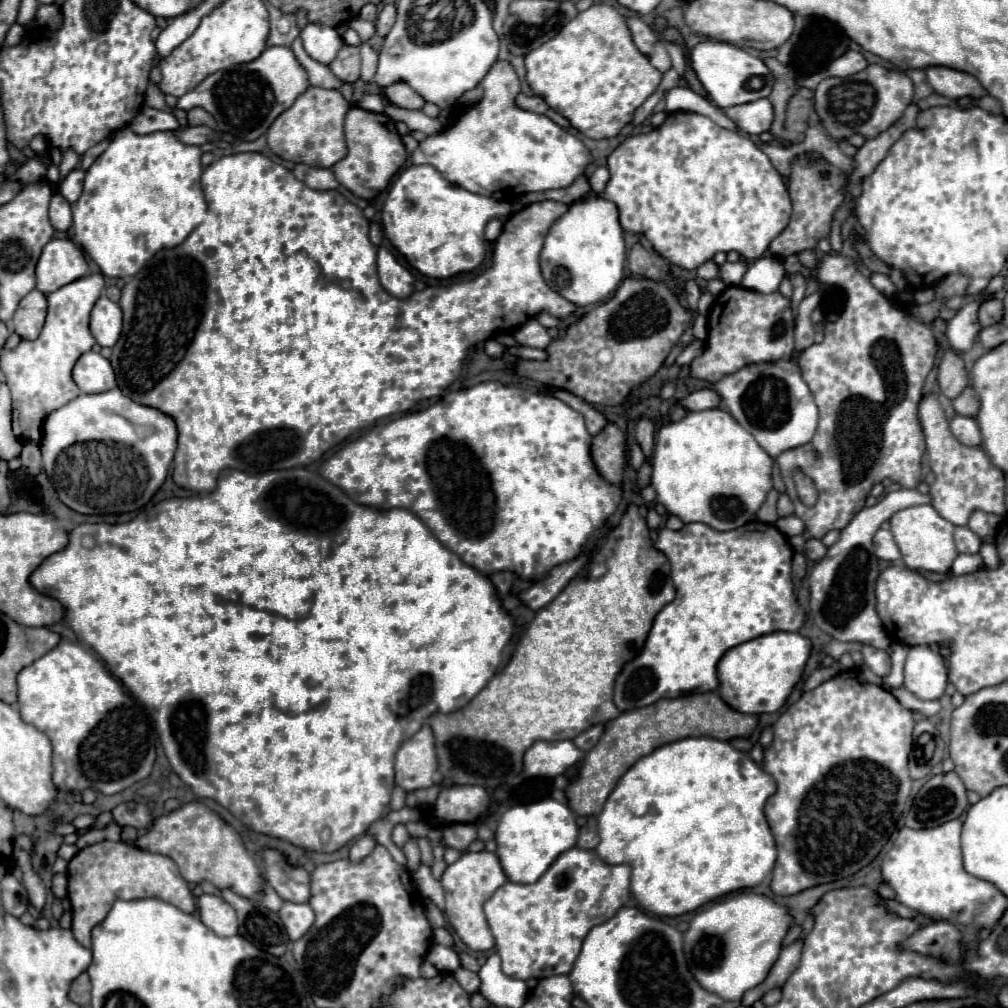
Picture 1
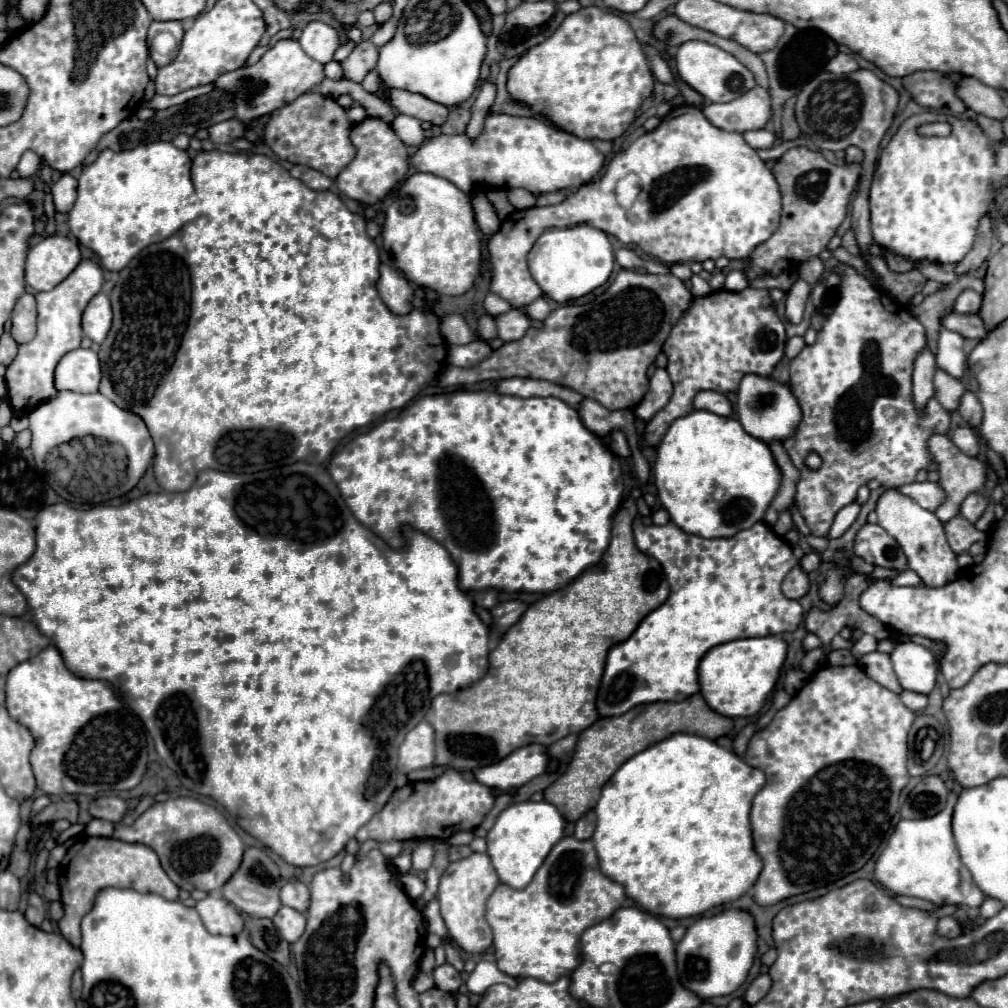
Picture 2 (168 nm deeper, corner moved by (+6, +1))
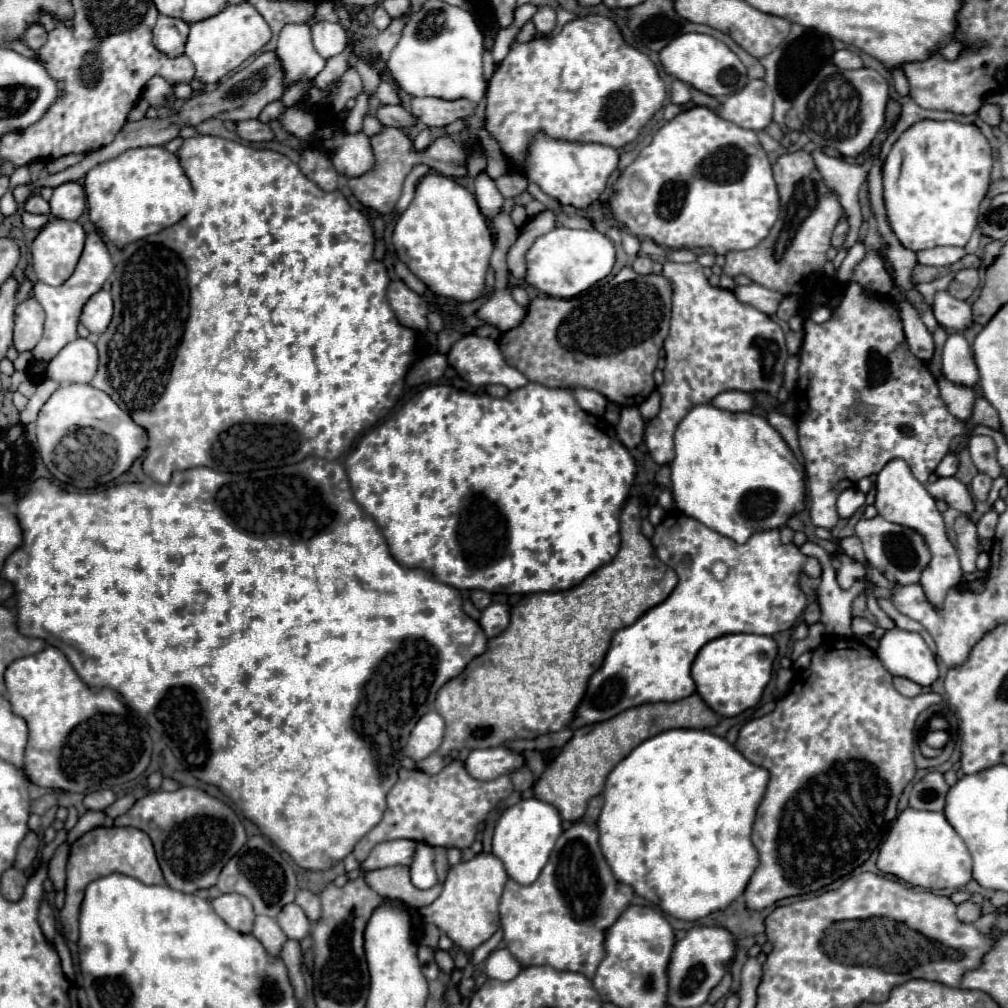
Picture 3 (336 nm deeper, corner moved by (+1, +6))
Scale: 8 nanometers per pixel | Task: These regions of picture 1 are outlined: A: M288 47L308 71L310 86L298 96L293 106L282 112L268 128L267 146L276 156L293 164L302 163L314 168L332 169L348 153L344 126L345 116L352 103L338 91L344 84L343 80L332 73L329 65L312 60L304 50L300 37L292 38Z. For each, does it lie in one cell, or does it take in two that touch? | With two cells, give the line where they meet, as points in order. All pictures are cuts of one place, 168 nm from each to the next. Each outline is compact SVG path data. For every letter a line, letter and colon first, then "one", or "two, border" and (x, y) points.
A: two, border (310, 86), (324, 87), (337, 90)

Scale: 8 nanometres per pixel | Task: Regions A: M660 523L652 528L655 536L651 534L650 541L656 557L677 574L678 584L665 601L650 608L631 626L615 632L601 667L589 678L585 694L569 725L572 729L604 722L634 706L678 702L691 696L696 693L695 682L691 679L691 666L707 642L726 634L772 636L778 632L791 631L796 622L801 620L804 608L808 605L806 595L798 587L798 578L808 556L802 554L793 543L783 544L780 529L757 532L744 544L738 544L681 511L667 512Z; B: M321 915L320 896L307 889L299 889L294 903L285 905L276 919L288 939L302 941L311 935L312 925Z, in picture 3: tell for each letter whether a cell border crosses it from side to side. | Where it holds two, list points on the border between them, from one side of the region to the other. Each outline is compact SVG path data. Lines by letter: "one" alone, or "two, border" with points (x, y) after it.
A: one
B: two, border (294, 903), (299, 906), (312, 923)

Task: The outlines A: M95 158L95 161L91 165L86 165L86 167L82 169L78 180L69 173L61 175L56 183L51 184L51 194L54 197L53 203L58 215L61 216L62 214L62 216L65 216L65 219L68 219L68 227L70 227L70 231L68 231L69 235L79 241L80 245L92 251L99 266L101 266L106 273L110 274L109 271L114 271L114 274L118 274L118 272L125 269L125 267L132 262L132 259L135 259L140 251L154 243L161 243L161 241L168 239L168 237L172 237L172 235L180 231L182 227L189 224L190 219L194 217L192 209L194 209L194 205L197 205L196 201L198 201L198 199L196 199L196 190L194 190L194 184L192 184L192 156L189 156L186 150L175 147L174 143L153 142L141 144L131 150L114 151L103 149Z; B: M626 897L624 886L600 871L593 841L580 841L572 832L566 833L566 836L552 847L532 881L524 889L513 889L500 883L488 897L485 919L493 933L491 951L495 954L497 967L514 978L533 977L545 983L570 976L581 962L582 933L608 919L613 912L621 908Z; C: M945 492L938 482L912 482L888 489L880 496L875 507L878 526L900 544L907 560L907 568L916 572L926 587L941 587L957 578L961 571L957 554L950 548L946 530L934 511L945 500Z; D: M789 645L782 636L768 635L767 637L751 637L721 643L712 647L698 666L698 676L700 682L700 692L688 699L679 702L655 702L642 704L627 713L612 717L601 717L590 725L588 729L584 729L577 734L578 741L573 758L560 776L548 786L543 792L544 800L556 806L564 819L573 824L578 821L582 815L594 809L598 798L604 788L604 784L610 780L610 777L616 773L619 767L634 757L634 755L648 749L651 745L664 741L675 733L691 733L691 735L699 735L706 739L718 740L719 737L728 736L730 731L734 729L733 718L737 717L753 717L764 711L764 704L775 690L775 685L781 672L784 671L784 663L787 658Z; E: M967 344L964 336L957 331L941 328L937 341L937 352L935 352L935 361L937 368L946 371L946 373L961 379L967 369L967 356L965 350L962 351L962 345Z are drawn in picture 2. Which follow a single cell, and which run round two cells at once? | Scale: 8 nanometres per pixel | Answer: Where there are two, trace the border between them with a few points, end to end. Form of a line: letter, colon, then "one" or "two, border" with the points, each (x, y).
A: two, border (77, 180), (75, 200), (71, 208), (64, 215)
B: one
C: two, border (896, 489), (915, 500), (933, 512)
D: two, border (700, 691), (703, 699), (711, 708), (732, 718)
E: one

